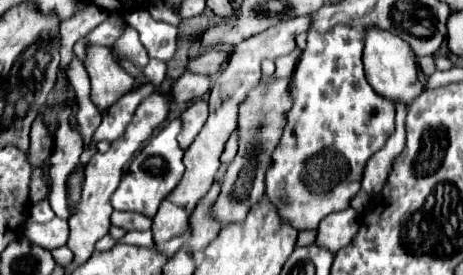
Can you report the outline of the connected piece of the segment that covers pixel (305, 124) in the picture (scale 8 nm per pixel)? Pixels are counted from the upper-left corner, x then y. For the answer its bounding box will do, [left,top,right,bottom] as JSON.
[265,27,395,231]

